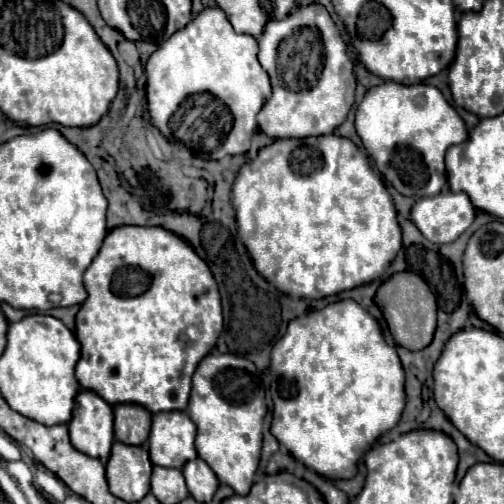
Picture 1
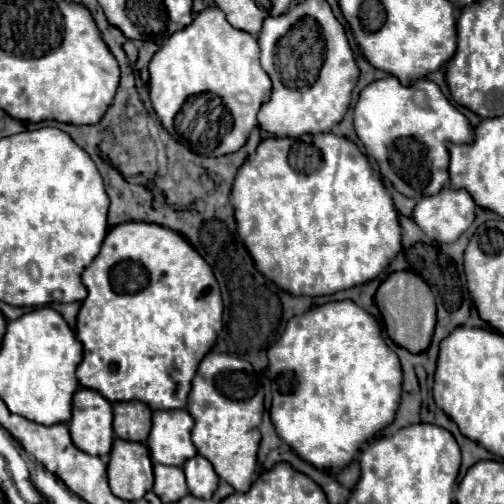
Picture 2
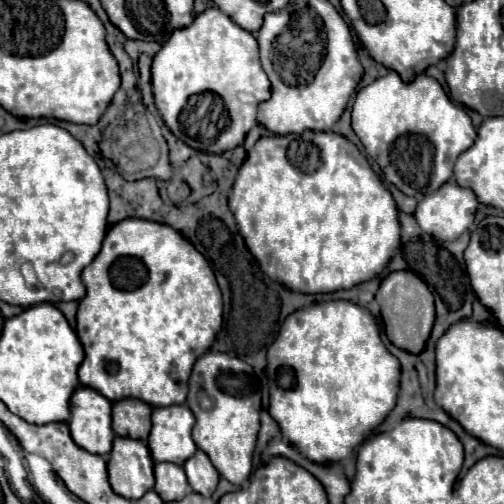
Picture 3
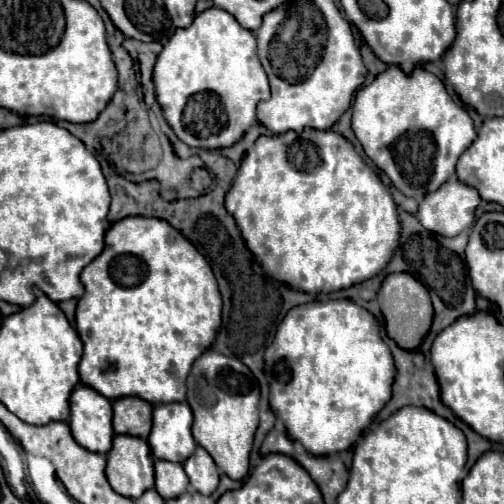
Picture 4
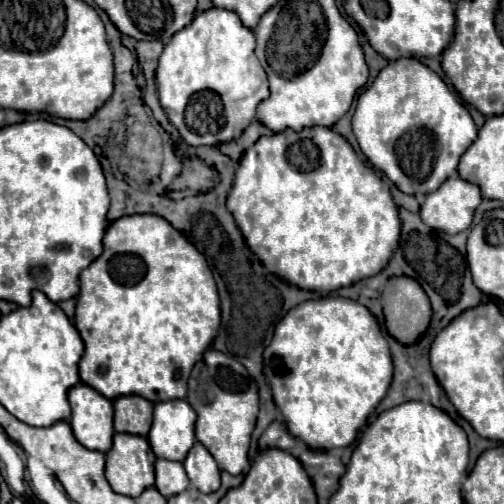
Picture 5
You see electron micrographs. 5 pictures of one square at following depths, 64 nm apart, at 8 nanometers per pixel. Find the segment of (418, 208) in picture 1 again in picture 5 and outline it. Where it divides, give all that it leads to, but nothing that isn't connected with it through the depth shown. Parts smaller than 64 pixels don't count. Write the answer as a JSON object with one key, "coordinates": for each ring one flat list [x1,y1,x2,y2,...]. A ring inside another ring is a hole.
{"coordinates":[[458,176,448,178,436,192,430,192,420,206,420,218,430,228,446,234,468,230,474,210,482,202,480,188]]}

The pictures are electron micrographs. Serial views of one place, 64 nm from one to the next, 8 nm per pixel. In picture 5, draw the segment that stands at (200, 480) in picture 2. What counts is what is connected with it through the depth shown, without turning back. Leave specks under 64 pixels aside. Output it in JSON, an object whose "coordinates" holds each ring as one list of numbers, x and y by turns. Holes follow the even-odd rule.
{"coordinates":[[196,442,194,448,188,452,184,460,184,468,186,468,190,482,200,492,210,494,220,488,220,468,216,460,212,458,212,454,200,442]]}

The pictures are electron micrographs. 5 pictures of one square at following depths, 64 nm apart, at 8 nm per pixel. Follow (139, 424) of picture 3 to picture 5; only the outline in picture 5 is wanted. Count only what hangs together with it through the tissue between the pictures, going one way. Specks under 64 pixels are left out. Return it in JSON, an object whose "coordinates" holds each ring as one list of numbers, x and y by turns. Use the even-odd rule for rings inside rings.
{"coordinates":[[120,396,114,400,114,430,146,436,152,426,154,404,142,396]]}

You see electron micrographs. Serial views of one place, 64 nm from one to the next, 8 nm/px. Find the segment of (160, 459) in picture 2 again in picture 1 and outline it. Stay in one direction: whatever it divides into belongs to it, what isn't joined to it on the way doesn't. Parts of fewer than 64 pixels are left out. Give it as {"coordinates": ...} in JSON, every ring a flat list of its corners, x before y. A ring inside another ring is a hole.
{"coordinates":[[158,412,152,416,151,431,149,434,149,455,152,464,182,468,188,460,196,458,194,448,196,438,196,424,190,420,186,412]]}

